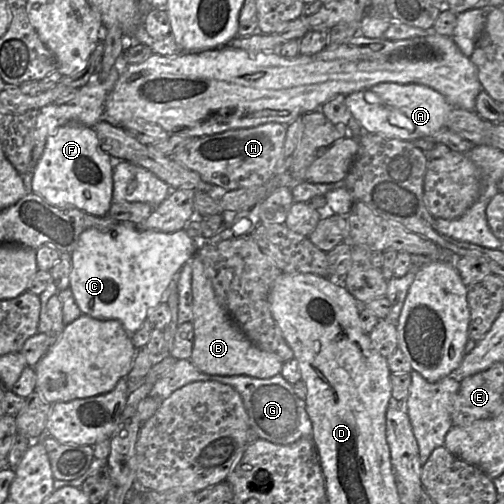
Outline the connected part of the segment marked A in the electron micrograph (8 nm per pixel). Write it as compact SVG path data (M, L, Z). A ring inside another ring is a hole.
M379 83L345 96L345 105L362 130L387 139L415 141L446 128L454 106L439 92L422 84Z

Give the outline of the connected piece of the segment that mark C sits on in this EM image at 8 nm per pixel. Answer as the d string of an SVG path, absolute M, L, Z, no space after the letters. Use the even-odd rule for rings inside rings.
M121 222L107 230L86 229L71 252L72 267L69 288L82 312L96 319L117 319L125 330L133 334L146 320L149 312L161 303L165 290L181 268L199 250L199 243L180 229L173 233L148 230L131 222Z

